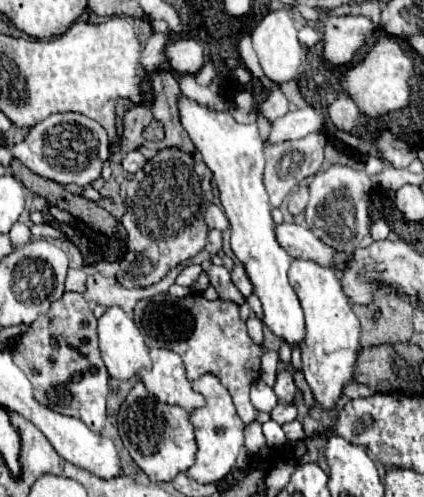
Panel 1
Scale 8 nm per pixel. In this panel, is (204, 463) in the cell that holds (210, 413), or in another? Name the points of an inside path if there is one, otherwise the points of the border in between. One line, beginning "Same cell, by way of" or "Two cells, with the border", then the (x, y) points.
Same cell, by way of (209, 438)

